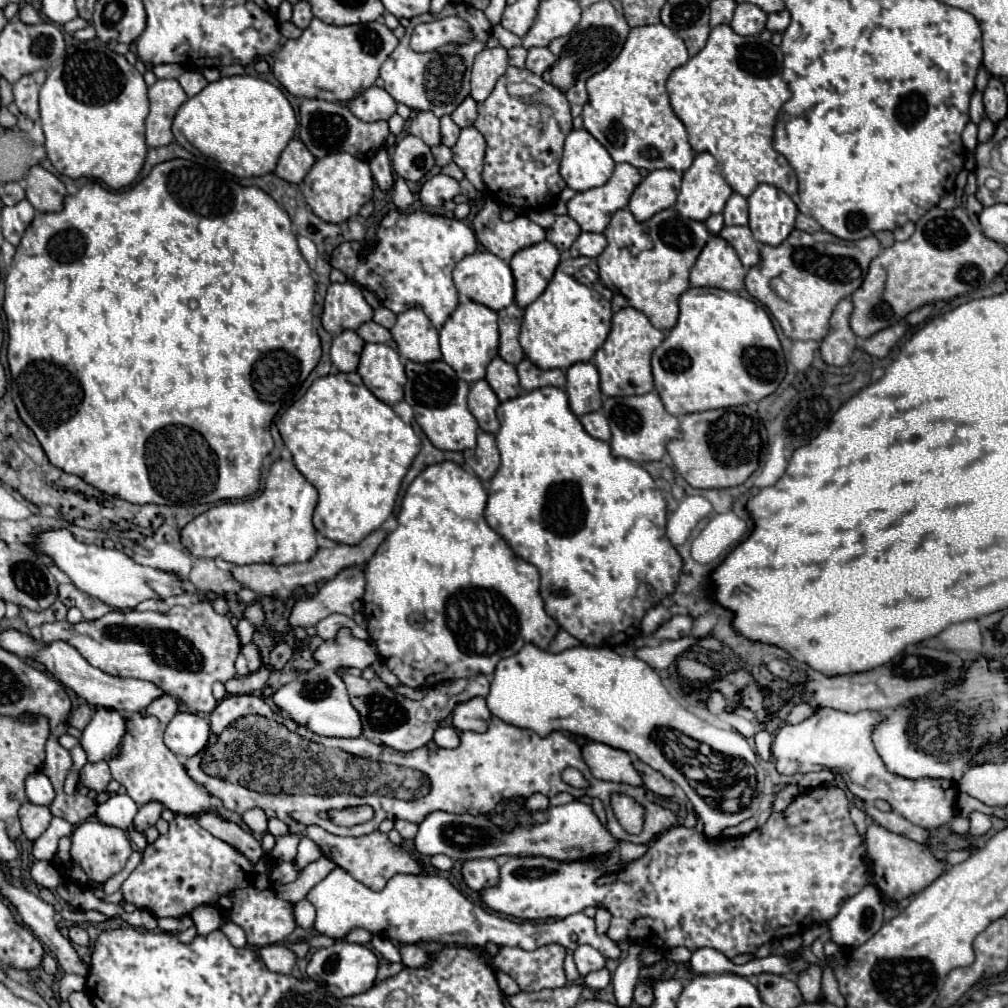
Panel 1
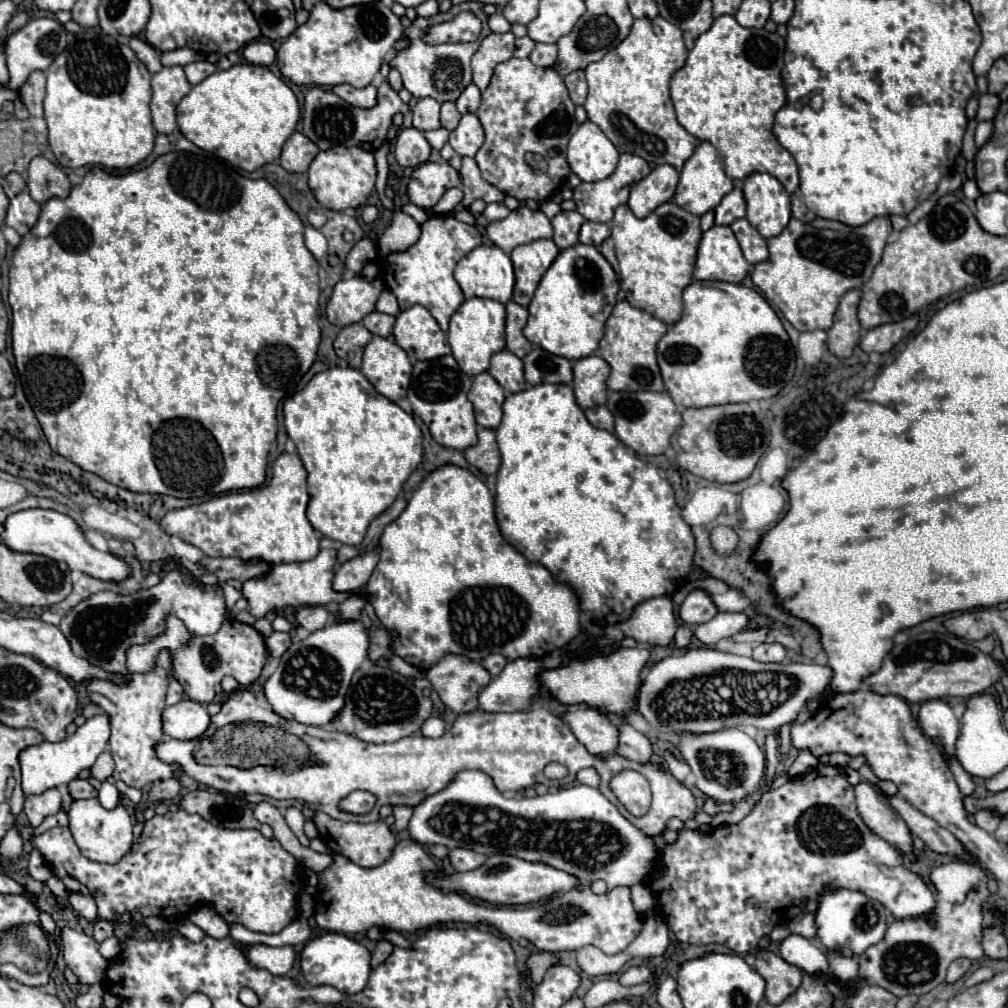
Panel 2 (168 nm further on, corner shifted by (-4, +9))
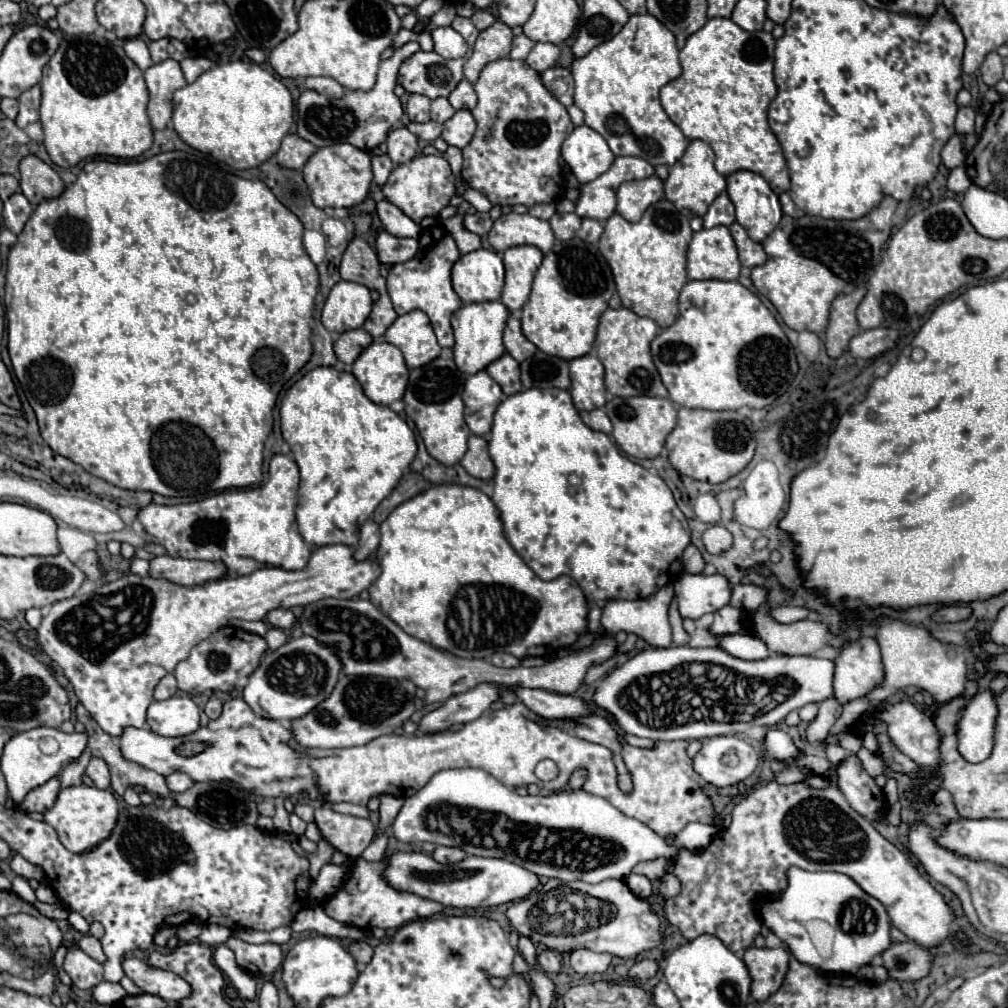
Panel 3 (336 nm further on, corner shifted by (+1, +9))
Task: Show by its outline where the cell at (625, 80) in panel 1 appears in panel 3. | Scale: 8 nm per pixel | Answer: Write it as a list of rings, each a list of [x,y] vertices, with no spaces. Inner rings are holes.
[[[635,14],[611,40],[595,46],[581,58],[573,58],[571,74],[575,80],[573,102],[585,114],[585,124],[597,130],[609,144],[615,156],[637,156],[653,166],[665,164],[673,166],[689,146],[683,132],[669,120],[659,102],[659,90],[681,74],[681,64],[677,58],[679,50],[675,46],[675,36],[651,14]]]

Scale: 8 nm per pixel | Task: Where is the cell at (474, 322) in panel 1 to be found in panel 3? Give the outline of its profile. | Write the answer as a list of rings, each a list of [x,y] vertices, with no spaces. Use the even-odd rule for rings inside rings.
[[[479,302],[479,304],[467,304],[463,308],[459,308],[453,316],[451,316],[451,326],[453,326],[453,334],[455,334],[455,346],[453,346],[453,358],[457,368],[471,376],[475,372],[485,370],[493,360],[497,360],[499,356],[505,354],[505,346],[503,346],[503,328],[507,324],[509,318],[509,310],[499,302]]]

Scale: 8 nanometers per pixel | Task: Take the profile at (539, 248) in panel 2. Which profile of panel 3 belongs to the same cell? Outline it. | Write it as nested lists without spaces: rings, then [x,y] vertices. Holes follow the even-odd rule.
[[[515,246],[505,250],[505,286],[501,292],[501,302],[513,312],[529,300],[531,284],[537,268],[541,266],[543,252],[533,246]]]

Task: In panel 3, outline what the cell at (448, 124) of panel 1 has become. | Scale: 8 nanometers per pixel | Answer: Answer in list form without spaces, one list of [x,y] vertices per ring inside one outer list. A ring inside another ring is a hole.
[[[435,98],[431,102],[431,120],[435,122],[445,122],[449,120],[449,116],[453,116],[453,106],[449,104],[447,98]]]

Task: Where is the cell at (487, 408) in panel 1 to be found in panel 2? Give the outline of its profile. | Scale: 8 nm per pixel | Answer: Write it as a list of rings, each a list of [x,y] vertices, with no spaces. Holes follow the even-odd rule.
[[[482,372],[474,378],[472,388],[468,392],[468,400],[474,404],[476,422],[480,426],[490,430],[496,430],[500,426],[504,390],[488,372]]]

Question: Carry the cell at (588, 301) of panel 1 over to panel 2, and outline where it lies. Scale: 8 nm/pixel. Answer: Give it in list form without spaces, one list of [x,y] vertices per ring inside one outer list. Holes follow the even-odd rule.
[[[574,244],[558,254],[540,280],[528,306],[530,316],[524,326],[524,336],[550,354],[568,360],[586,358],[596,352],[604,336],[604,324],[612,314],[618,290],[618,276],[608,260],[594,246]]]

